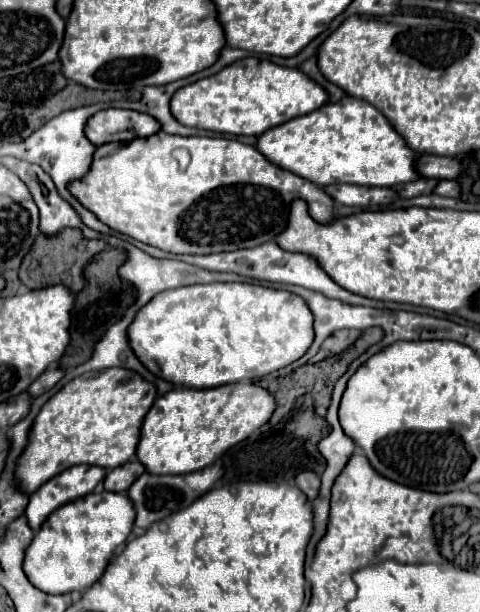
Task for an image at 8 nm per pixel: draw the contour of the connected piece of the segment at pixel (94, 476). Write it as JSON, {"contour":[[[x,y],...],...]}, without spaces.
{"contour":[[[81,464],[81,466],[67,468],[59,476],[53,476],[47,484],[37,488],[29,498],[25,516],[31,524],[31,528],[35,528],[35,532],[37,532],[53,510],[57,510],[59,506],[63,506],[75,498],[81,498],[81,496],[93,492],[105,474],[107,474],[105,468]]]}

